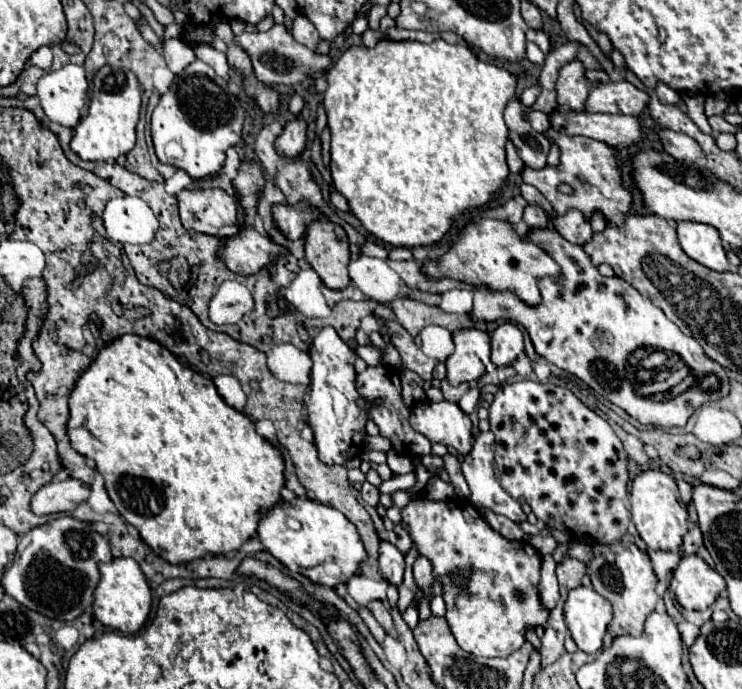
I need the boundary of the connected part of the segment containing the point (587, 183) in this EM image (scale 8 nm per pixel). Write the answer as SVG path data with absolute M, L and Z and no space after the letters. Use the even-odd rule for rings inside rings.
M547 131L547 137L551 137L559 149L561 149L561 163L559 167L547 165L543 171L535 169L523 169L521 177L523 183L529 183L537 187L553 205L557 213L567 213L569 209L579 209L583 215L589 219L595 211L601 211L607 219L607 223L623 223L627 217L627 211L631 209L633 203L633 193L623 187L619 167L615 163L615 151L595 139L583 139L583 137L569 137L569 135L559 135L557 131ZM565 183L571 187L571 193L561 193L559 185Z

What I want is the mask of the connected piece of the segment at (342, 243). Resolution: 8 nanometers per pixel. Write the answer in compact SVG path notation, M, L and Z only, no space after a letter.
M311 223L305 235L305 261L329 289L345 289L351 283L347 275L349 243L341 225Z

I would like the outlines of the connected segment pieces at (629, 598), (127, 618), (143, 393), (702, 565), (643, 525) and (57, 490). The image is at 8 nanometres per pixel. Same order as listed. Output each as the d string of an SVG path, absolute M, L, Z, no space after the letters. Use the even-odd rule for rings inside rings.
M627 541L597 545L593 551L595 551L595 557L589 563L589 577L591 577L593 589L613 605L613 613L615 613L615 617L609 623L609 633L611 635L641 635L643 623L647 615L655 609L659 599L655 593L657 577L653 573L649 555L641 551L635 543L627 543Z
M115 557L109 563L99 565L99 585L93 591L93 615L107 627L113 627L125 635L139 631L151 611L151 589L139 563L131 557Z
M127 333L107 343L75 381L67 435L77 453L95 461L121 517L139 531L155 555L173 565L201 559L205 553L237 551L255 535L259 513L281 499L279 491L285 485L283 459L257 435L255 423L229 407L209 377L185 367L161 343L139 335Z
M687 555L673 573L671 591L683 609L705 611L725 589L723 577L711 569L701 557Z
M647 469L633 479L629 509L633 525L649 549L655 551L679 551L681 539L687 533L687 507L679 497L677 483L671 475L659 469Z
M67 477L63 481L51 481L43 485L31 499L31 511L35 515L51 515L73 511L79 503L87 499L87 485L75 483Z

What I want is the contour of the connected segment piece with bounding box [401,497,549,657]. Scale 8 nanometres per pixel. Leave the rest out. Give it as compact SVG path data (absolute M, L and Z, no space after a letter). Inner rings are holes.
M413 499L413 501L409 501L407 503L407 507L403 509L403 523L409 527L409 537L411 537L411 541L413 541L413 545L415 545L415 549L419 551L419 555L423 555L423 557L427 557L429 561L431 561L431 565L433 565L433 577L441 583L441 587L443 587L443 599L445 599L445 607L447 607L447 613L445 613L445 619L447 619L447 623L449 623L449 629L451 629L451 633L453 633L453 637L457 639L457 643L459 643L459 647L461 649L465 649L465 651L469 651L469 653L473 653L473 655L477 655L477 657L507 657L507 655L511 655L511 641L523 641L523 637L525 637L525 627L527 625L531 625L531 627L537 627L537 625L541 625L541 627L545 627L547 625L547 617L549 617L549 611L541 605L541 601L539 601L539 571L541 571L541 555L527 543L527 541L509 541L509 539L505 539L503 535L499 535L497 531L493 531L491 527L489 527L489 523L481 517L481 513L471 505L471 503L467 503L467 501L459 501L459 499L453 499L453 501L439 501L439 503L435 503L435 501L429 501L429 499ZM515 591L521 591L523 595L525 595L525 599L519 603L517 601L517 597L515 597Z

